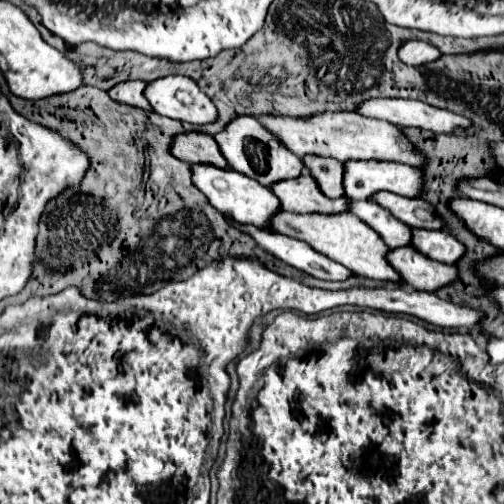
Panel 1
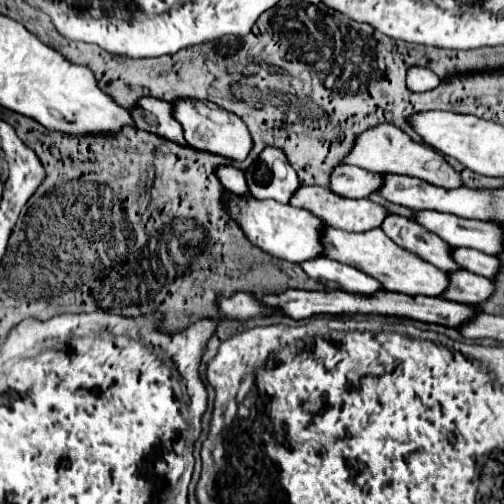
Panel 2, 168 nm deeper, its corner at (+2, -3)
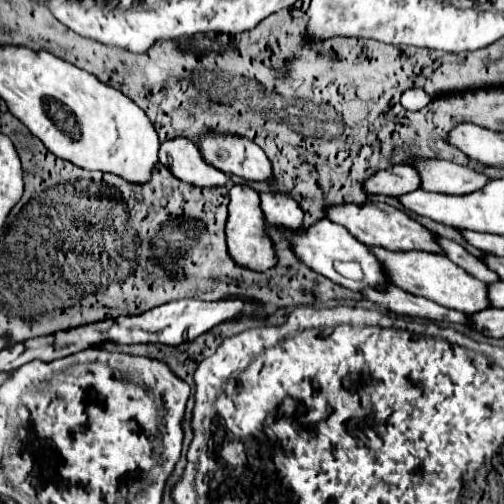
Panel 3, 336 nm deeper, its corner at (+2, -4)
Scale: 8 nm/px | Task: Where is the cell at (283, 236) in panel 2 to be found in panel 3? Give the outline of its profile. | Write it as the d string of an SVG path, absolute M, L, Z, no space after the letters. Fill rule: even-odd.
M321 218L319 222L315 222L315 226L309 226L307 230L301 226L299 230L285 230L285 228L277 228L289 242L293 254L311 270L315 270L317 274L323 274L325 278L333 280L335 284L341 284L349 290L361 290L365 286L377 286L377 288L383 288L387 284L387 276L383 274L383 268L381 264L375 260L375 256L367 250L365 244L361 244L359 240L355 240L349 230L345 230L343 226L331 222L329 218ZM335 262L357 262L363 270L363 278L361 280L351 280L351 278L345 278L341 276L337 270L335 270Z

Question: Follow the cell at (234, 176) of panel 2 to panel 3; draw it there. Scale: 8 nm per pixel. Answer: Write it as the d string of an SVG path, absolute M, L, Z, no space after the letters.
M235 184L229 188L229 220L227 220L227 246L231 258L239 266L251 268L251 270L267 270L273 268L277 258L271 248L271 240L265 234L265 224L263 224L263 212L259 208L259 194L245 184Z

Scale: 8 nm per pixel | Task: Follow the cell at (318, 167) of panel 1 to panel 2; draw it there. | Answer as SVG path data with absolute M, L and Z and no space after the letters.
M339 165L331 175L331 191L343 197L369 197L383 187L383 175L353 165Z

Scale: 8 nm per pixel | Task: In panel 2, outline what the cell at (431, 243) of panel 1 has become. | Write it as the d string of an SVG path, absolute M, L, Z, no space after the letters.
M467 247L453 249L453 257L463 269L477 273L477 275L483 275L483 277L489 277L491 281L497 277L497 273L501 269L499 257L493 257L493 255L475 251L475 249L467 249Z

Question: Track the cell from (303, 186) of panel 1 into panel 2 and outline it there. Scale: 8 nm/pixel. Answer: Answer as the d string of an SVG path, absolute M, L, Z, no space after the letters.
M315 185L297 189L295 197L291 199L291 205L307 209L311 213L317 213L317 217L323 217L323 221L327 221L329 227L343 229L343 231L353 231L353 233L363 233L363 231L369 231L369 229L377 229L377 227L381 227L383 219L389 215L389 211L383 205L379 205L371 199L349 199L349 197L341 197L341 195L333 193L331 189L315 187Z

